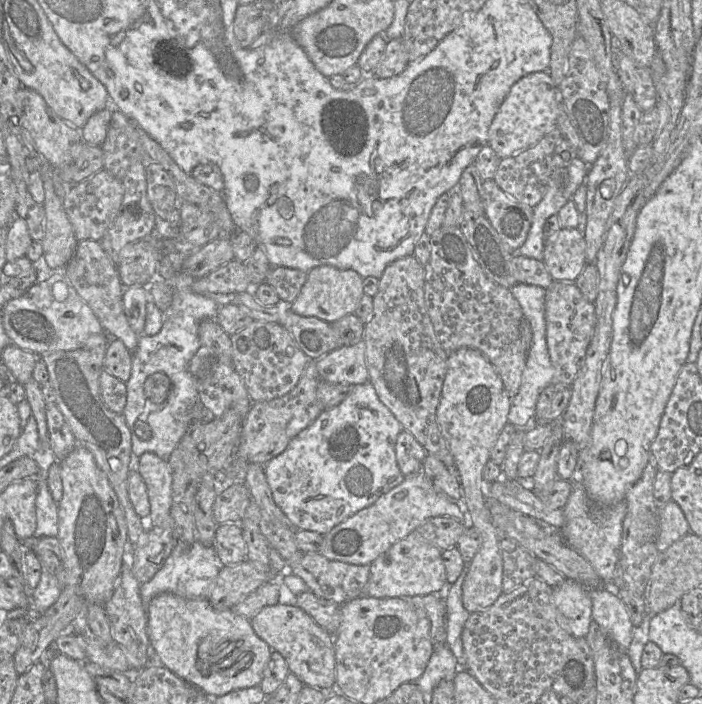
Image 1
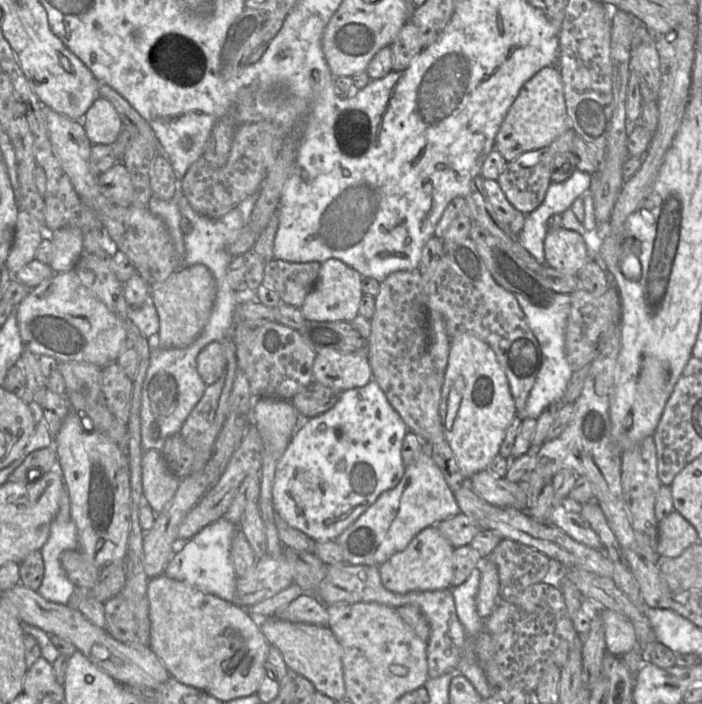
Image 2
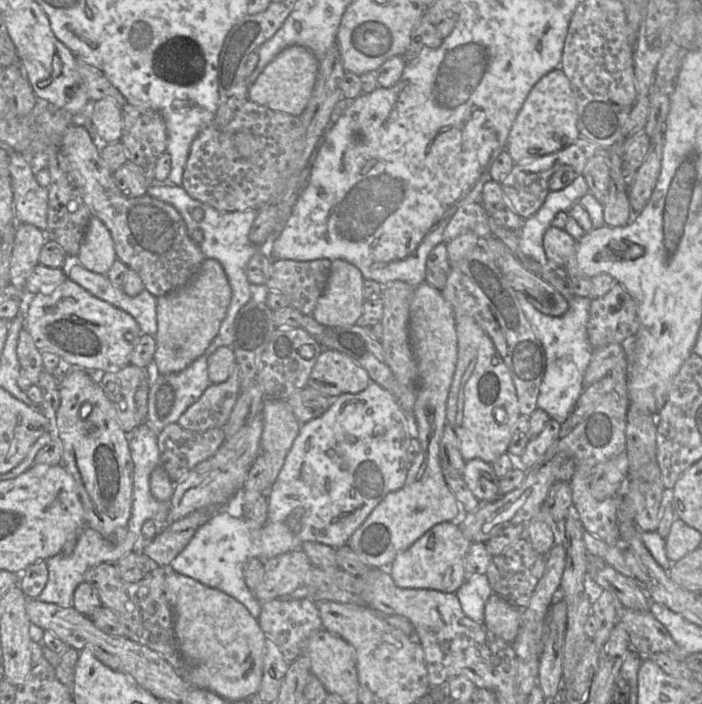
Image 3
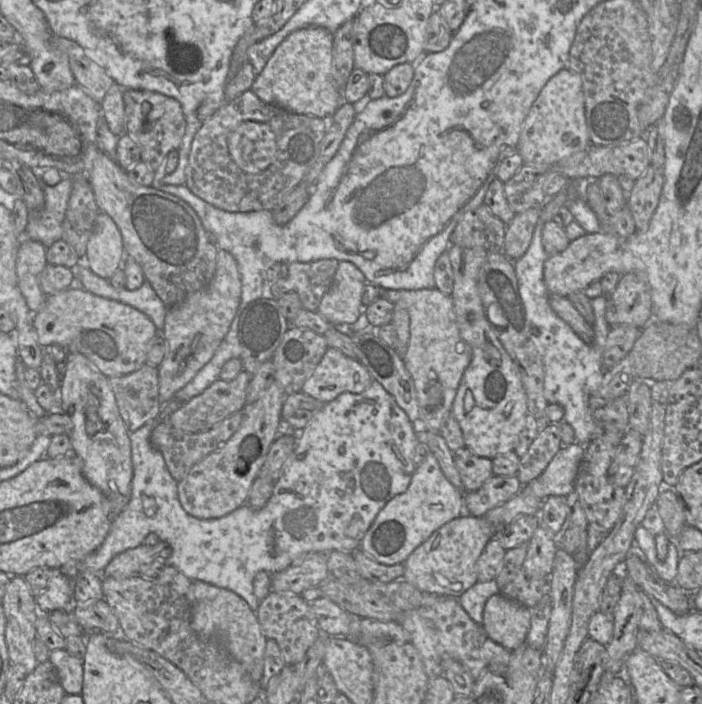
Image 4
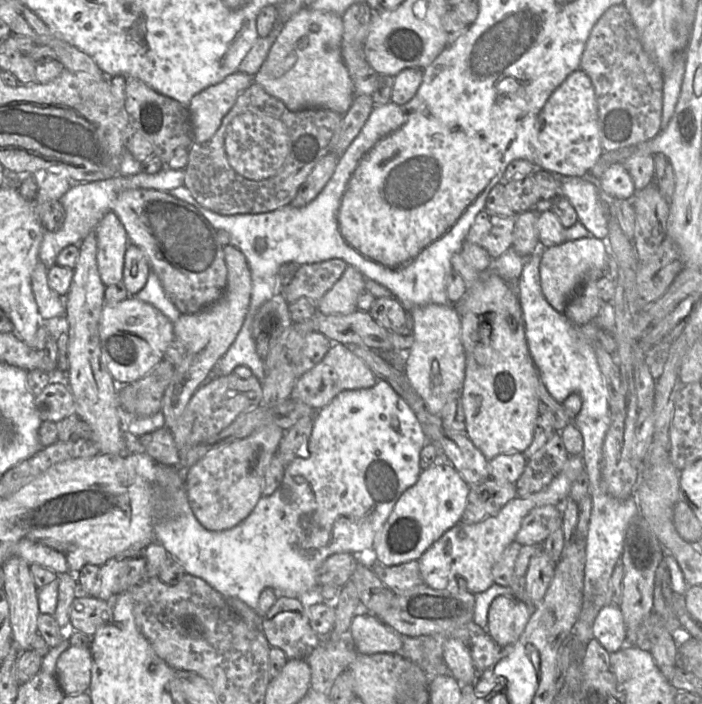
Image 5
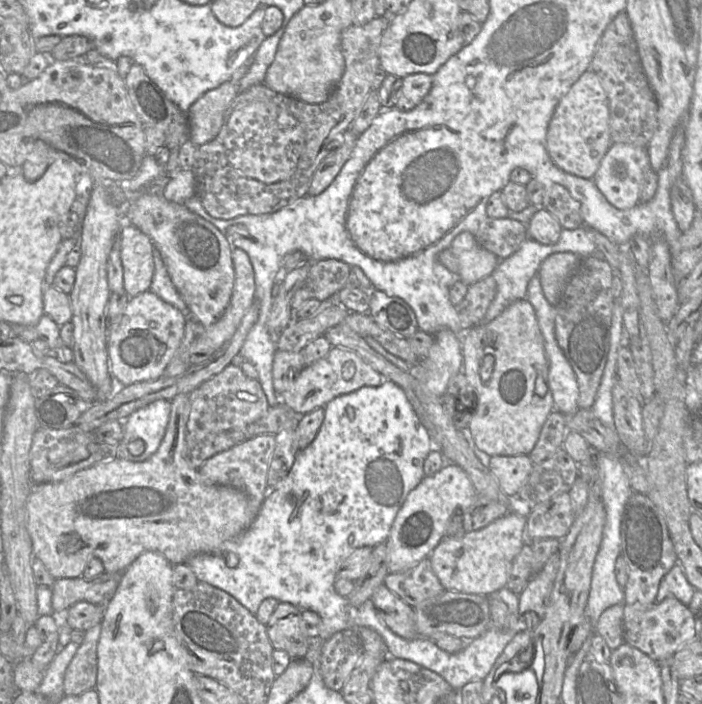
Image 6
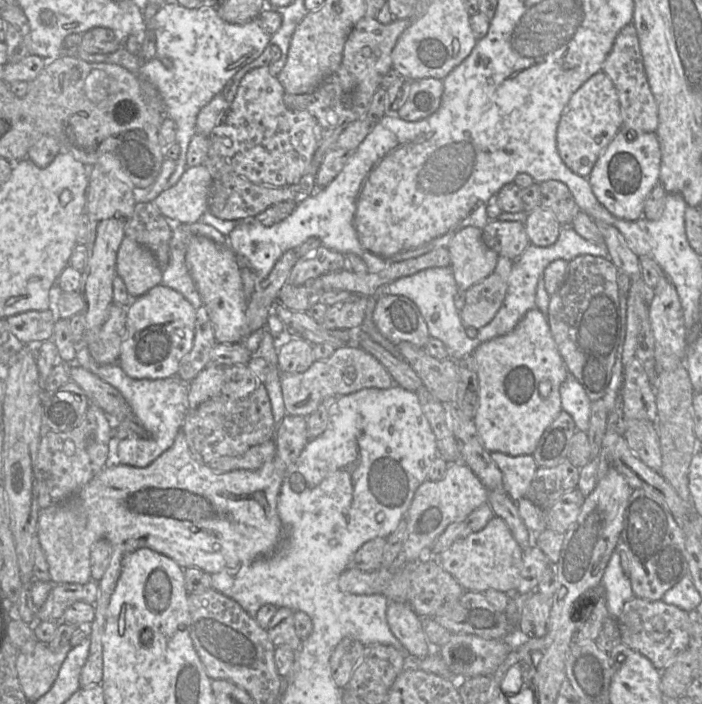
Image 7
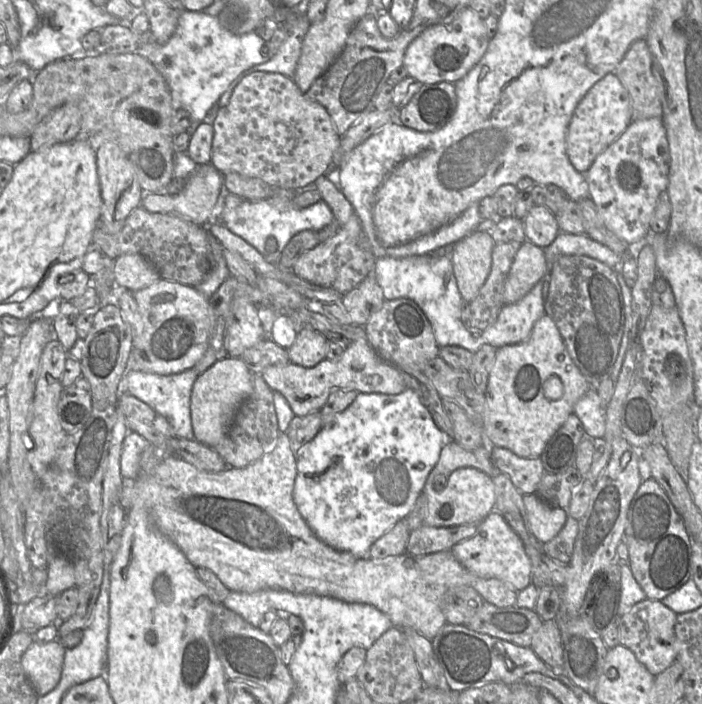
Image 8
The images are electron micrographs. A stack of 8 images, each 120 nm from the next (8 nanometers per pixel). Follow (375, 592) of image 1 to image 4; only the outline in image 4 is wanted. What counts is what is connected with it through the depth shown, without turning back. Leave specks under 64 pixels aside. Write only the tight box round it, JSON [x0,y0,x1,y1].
[403,516,496,598]

